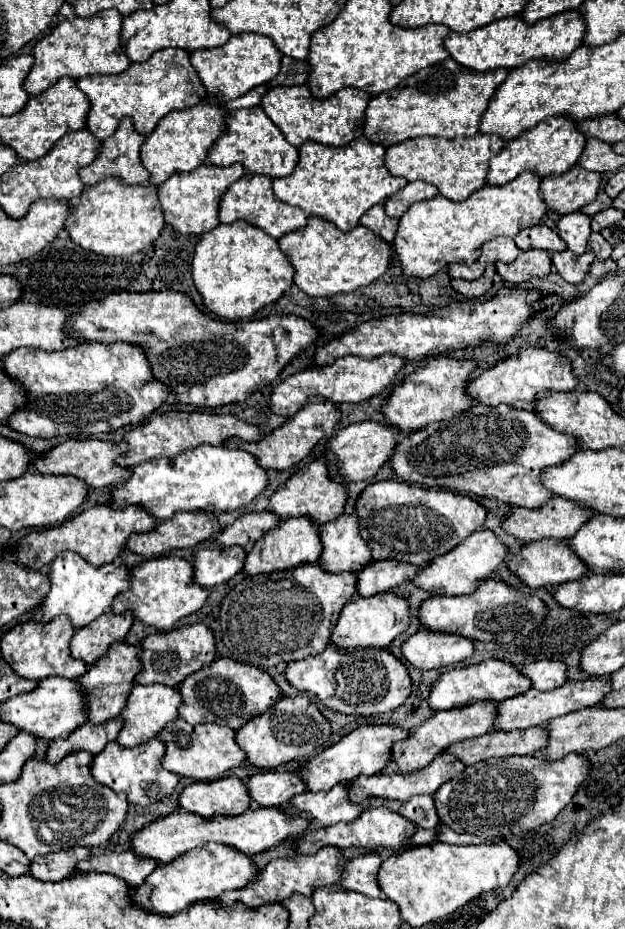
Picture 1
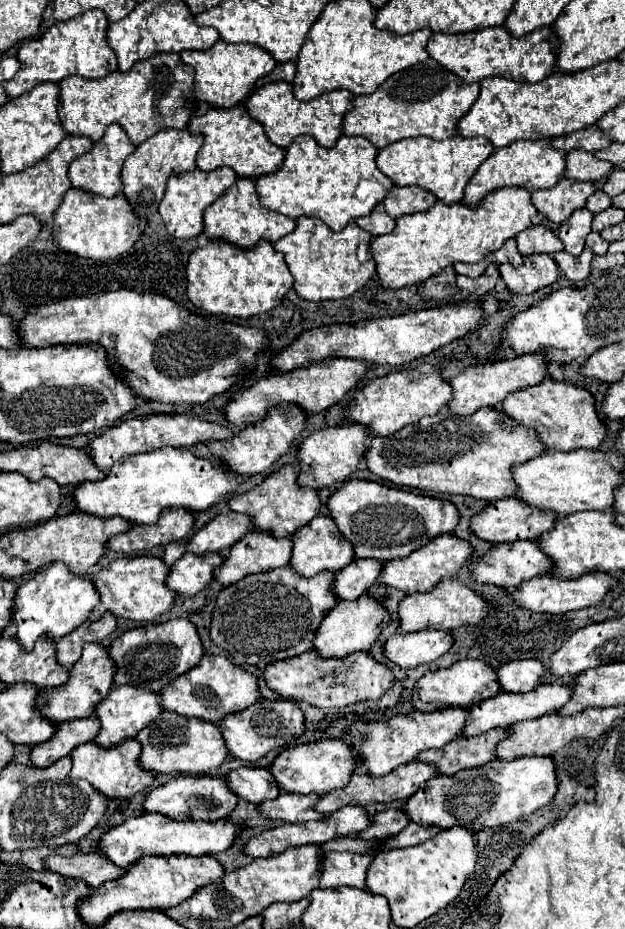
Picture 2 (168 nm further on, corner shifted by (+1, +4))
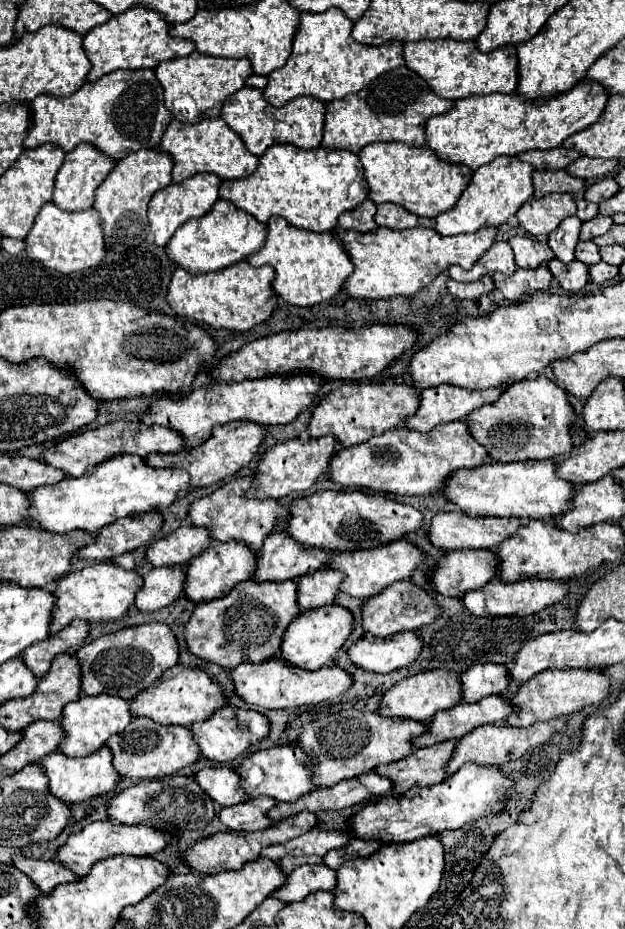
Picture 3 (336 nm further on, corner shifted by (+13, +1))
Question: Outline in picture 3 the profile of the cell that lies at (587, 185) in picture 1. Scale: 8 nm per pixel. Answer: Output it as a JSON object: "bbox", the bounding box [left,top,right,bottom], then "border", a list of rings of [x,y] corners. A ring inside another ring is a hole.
{"bbox":[516,193,576,237],"border":[[[550,193],[540,199],[532,197],[516,213],[520,227],[534,237],[552,233],[560,221],[570,215],[576,215],[576,203],[570,193]]]}

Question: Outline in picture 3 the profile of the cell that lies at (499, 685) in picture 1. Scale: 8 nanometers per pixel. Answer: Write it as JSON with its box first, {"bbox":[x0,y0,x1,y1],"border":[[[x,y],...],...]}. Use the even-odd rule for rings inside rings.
{"bbox":[380,669,462,721],"border":[[[432,669],[398,681],[392,689],[386,691],[380,703],[380,715],[384,717],[408,717],[414,721],[430,721],[438,711],[452,709],[462,701],[462,683],[456,671]]]}

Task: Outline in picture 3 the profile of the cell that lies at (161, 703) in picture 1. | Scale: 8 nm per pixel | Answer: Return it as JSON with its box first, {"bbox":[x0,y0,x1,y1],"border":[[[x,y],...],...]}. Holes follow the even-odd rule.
{"bbox":[60,693,132,757],"border":[[[106,693],[96,695],[96,697],[82,695],[80,701],[68,703],[64,707],[64,715],[60,719],[60,725],[66,731],[66,737],[60,745],[60,751],[68,757],[86,757],[94,751],[98,751],[98,747],[104,747],[112,735],[122,733],[130,721],[132,721],[130,701],[114,697],[114,695],[106,695]]]}

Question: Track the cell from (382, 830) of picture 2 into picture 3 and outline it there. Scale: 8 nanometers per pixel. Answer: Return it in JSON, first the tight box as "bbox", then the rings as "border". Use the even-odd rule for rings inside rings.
{"bbox":[262,829,352,861],"border":[[[312,829],[288,843],[272,845],[262,851],[262,857],[280,861],[284,855],[320,855],[324,857],[330,849],[340,849],[352,839],[352,831],[326,831],[326,829]]]}

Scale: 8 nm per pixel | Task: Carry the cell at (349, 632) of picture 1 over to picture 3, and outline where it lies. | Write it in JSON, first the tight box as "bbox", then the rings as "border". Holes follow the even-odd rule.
{"bbox":[282,603,354,671],"border":[[[332,603],[318,609],[308,609],[300,613],[300,619],[296,619],[296,623],[292,623],[292,627],[288,627],[288,631],[284,633],[282,659],[308,671],[332,665],[336,651],[348,641],[352,631],[354,631],[354,615],[346,607]]]}

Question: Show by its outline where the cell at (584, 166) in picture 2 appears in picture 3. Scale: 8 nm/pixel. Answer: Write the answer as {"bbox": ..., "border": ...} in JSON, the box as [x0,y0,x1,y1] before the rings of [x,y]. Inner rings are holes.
{"bbox":[534,169,586,197],"border":[[[566,169],[534,171],[534,195],[536,197],[544,197],[546,193],[576,193],[584,187],[586,187],[586,181],[570,175]]]}

